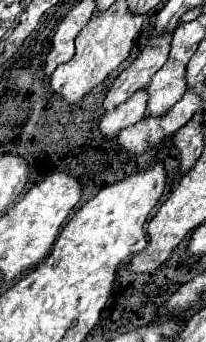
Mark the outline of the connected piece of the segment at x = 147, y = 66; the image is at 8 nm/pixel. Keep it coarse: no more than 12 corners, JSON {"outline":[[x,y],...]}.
{"outline":[[173,33],[147,41],[115,79],[103,107],[111,111],[147,87],[169,57]]}

